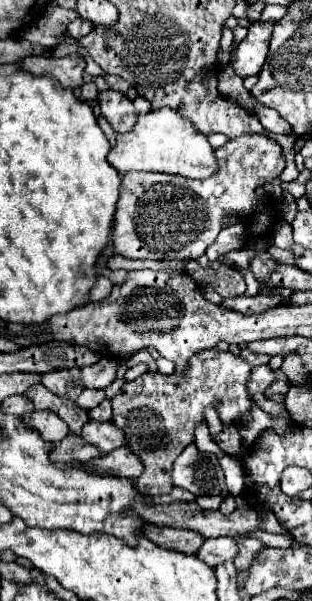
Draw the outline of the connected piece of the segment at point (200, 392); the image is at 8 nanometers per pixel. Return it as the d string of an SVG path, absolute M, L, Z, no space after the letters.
M208 349L190 359L190 377L184 381L162 375L162 373L144 373L138 379L126 383L112 403L112 423L124 431L126 447L142 461L144 471L138 477L132 477L132 485L138 493L156 497L172 491L170 469L176 457L194 443L196 423L204 421L204 409L214 407L222 425L238 423L248 411L256 407L256 401L250 397L246 381L252 367L232 355L230 351Z

